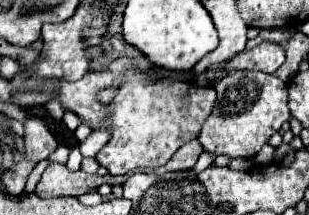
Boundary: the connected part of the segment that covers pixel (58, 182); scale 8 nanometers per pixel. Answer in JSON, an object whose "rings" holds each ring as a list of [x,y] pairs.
{"rings":[[[51,163],[39,185],[37,185],[37,195],[41,199],[51,199],[51,197],[77,197],[89,191],[95,191],[99,185],[109,183],[109,185],[123,185],[127,181],[127,175],[123,177],[113,177],[113,175],[89,175],[85,171],[69,171],[65,165]]]}

